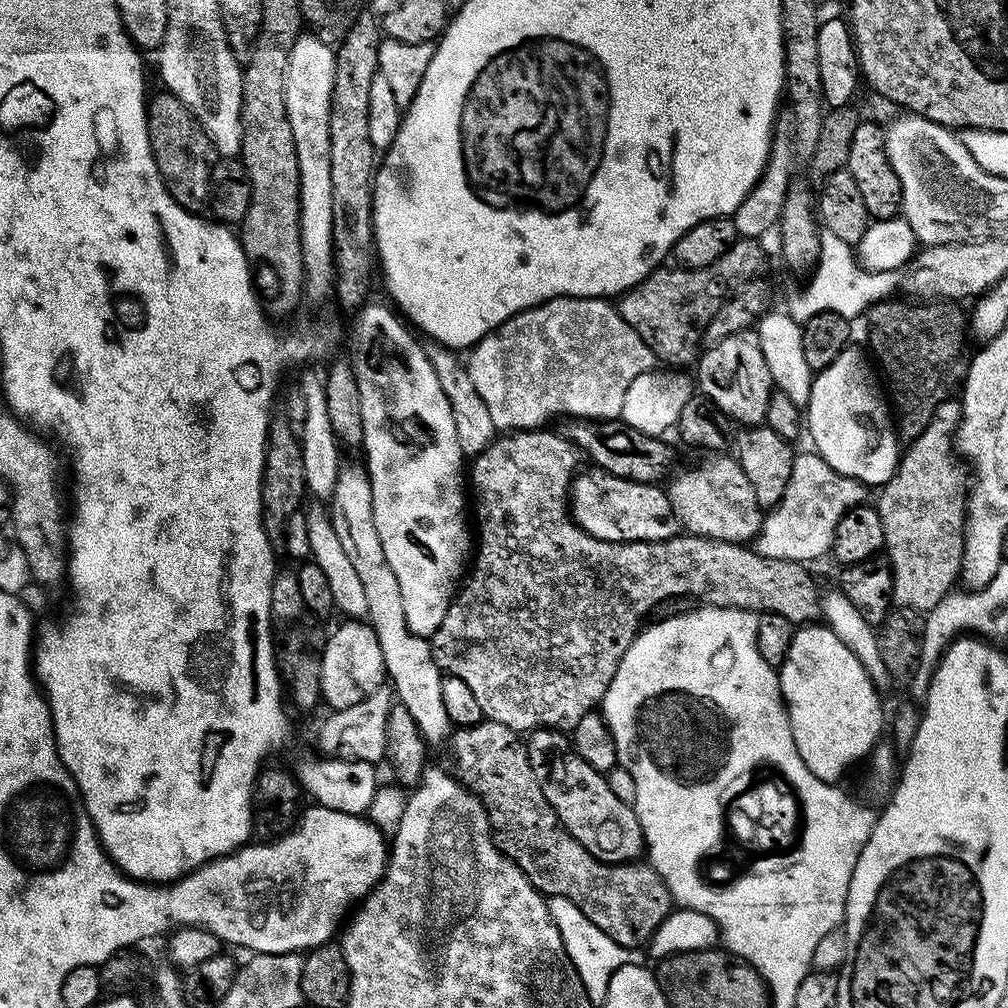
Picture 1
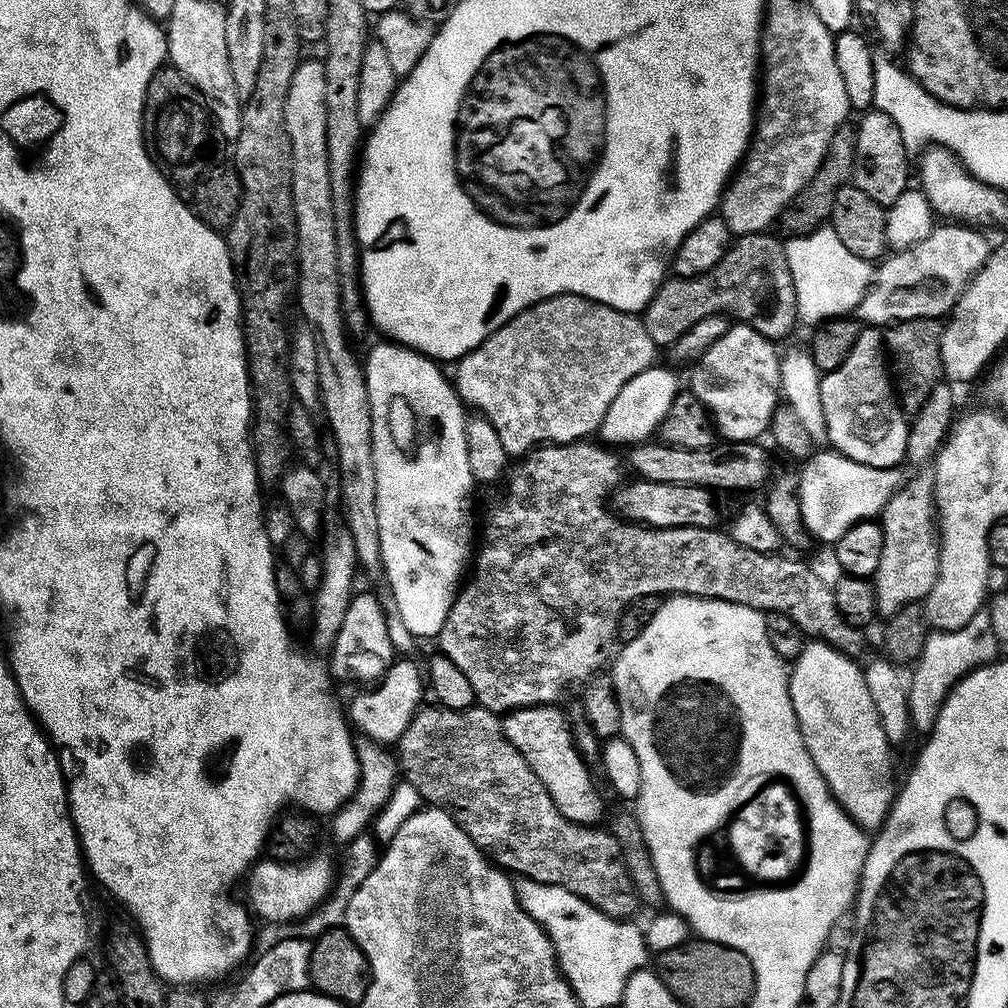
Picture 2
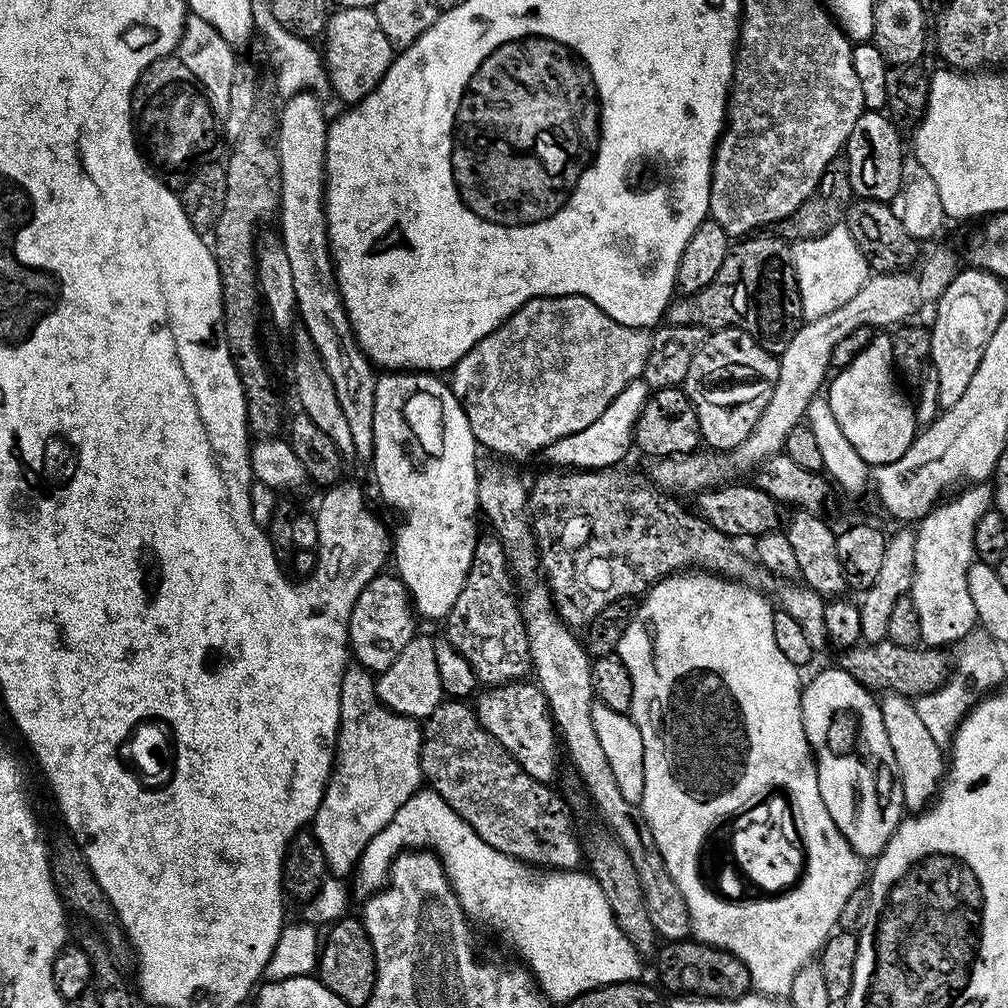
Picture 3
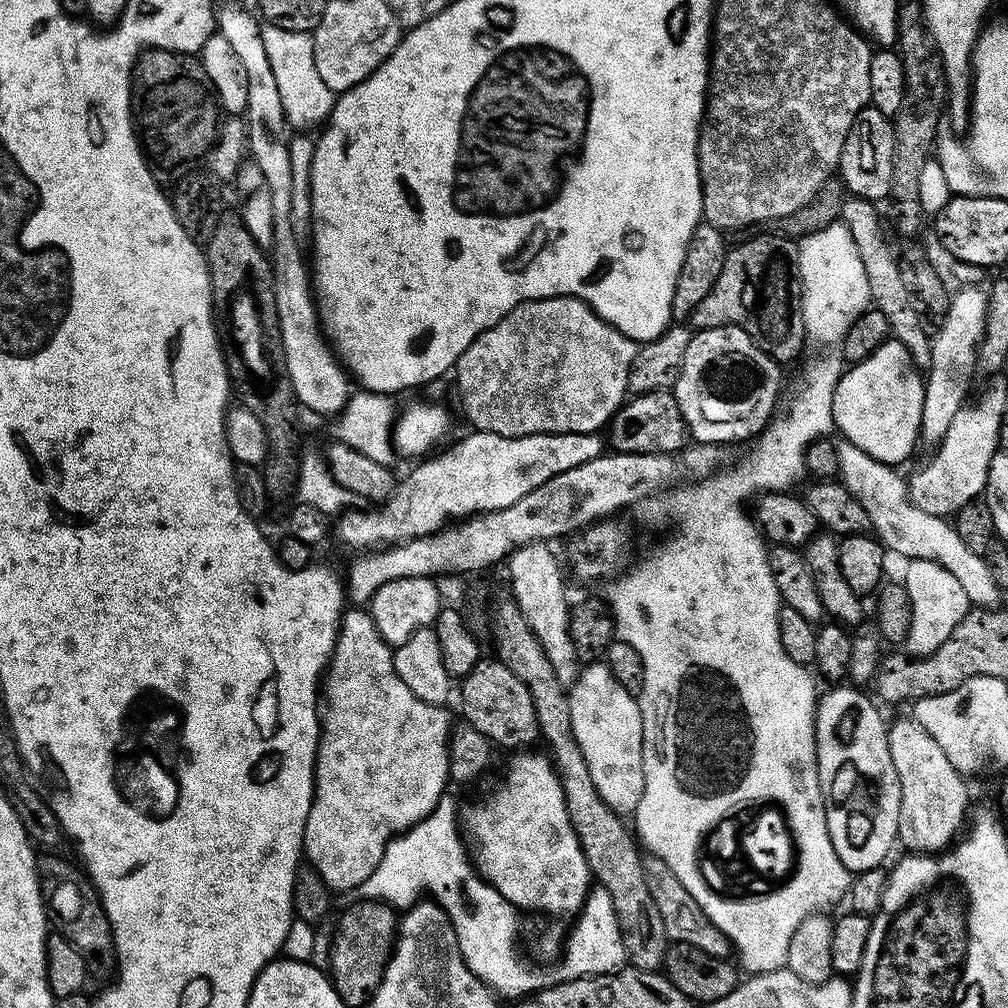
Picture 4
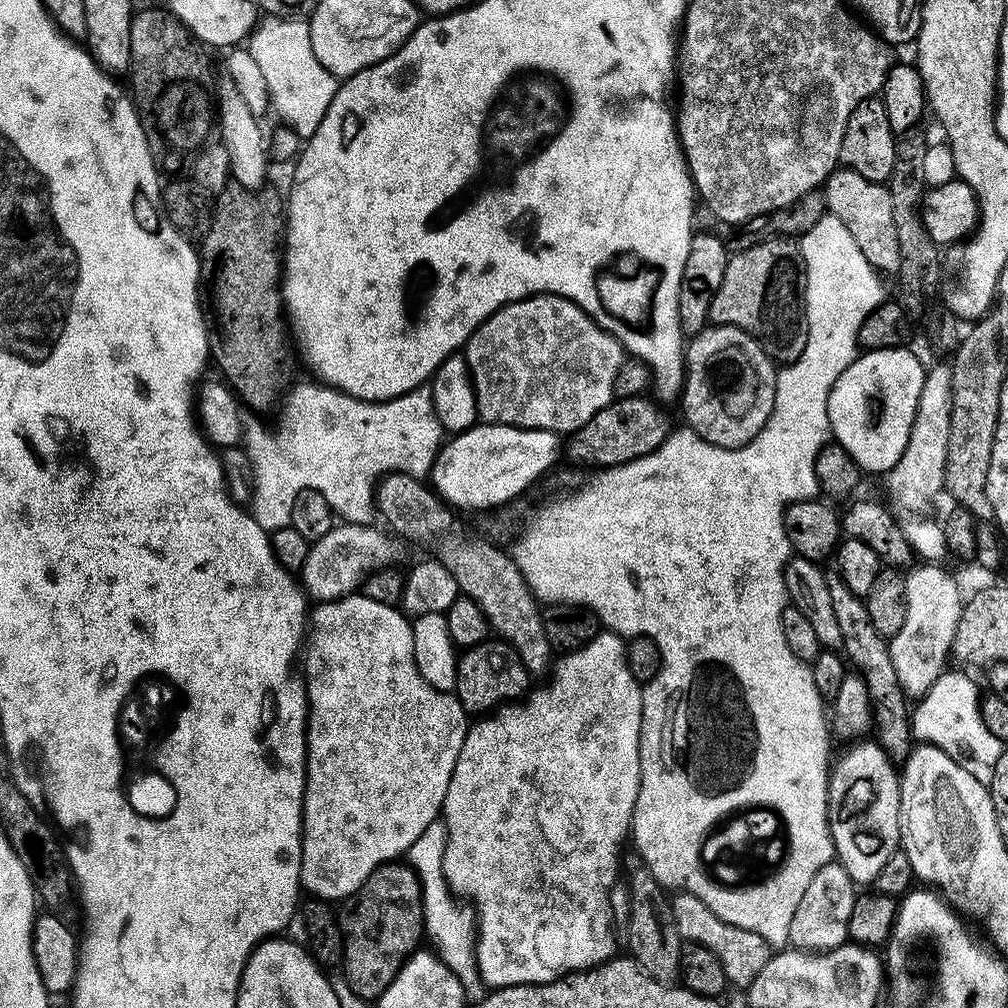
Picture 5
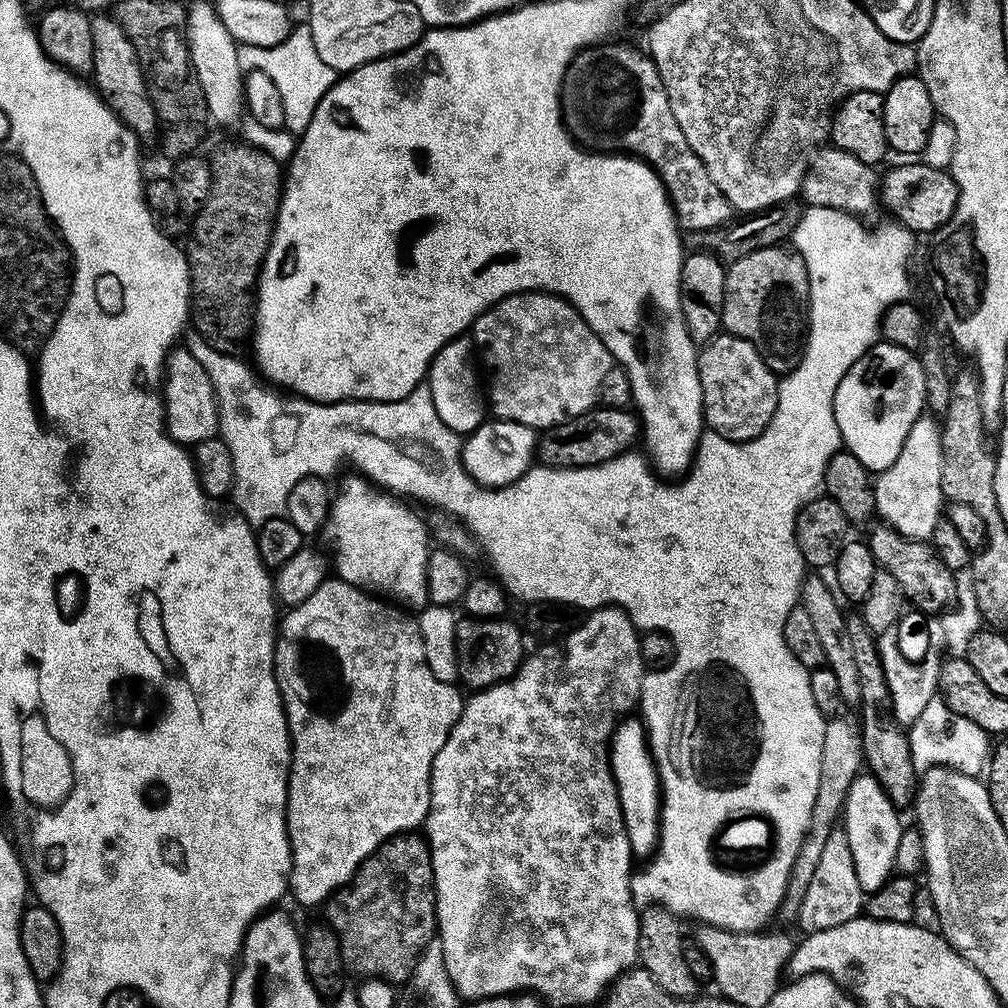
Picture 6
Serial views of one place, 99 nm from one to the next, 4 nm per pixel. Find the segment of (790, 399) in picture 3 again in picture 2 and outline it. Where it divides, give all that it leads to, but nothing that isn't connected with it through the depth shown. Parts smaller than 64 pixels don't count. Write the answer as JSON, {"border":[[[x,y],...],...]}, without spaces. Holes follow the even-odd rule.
{"border":[[[944,222],[920,242],[893,251],[892,257],[889,255],[879,261],[872,285],[854,309],[855,315],[868,326],[891,326],[897,320],[914,318],[947,317],[969,280],[988,260],[990,243],[980,232],[983,231],[964,222]]]}

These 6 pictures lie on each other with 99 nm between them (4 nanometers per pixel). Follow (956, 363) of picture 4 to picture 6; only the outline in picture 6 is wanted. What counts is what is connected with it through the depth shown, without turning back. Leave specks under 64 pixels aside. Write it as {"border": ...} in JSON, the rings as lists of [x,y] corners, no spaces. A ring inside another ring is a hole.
{"border":[[[921,414],[914,426],[910,426],[910,434],[906,434],[906,442],[902,442],[902,450],[898,450],[898,458],[874,480],[879,519],[912,540],[931,541],[934,526],[938,526],[946,508],[942,490],[941,427],[935,415]]]}

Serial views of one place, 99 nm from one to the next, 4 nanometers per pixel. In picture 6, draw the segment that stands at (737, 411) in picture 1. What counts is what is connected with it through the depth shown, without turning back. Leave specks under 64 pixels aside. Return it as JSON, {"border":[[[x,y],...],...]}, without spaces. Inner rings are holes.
{"border":[[[717,334],[699,349],[698,378],[702,382],[704,423],[727,440],[752,440],[774,418],[778,402],[778,376],[771,372],[758,350],[737,336]]]}

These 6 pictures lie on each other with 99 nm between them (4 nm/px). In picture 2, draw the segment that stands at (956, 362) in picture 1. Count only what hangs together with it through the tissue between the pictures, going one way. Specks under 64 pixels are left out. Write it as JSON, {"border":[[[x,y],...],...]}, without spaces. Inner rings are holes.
{"border":[[[914,318],[897,320],[884,332],[886,363],[890,369],[896,399],[905,413],[920,412],[926,398],[930,398],[930,390],[934,390],[941,383],[944,376],[940,353],[941,331],[942,324],[939,319]]]}

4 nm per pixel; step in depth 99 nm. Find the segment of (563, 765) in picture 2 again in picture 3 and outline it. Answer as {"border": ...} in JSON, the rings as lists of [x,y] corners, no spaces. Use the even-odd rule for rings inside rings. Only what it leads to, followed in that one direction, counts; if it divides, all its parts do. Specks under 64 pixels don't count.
{"border":[[[513,682],[488,686],[483,691],[475,697],[477,700],[474,703],[480,725],[502,742],[502,746],[506,746],[508,753],[520,763],[526,774],[530,774],[530,778],[552,782],[556,776],[556,763],[560,758],[562,760],[562,752],[558,747],[558,733],[552,723],[548,703],[539,686],[532,682]]]}

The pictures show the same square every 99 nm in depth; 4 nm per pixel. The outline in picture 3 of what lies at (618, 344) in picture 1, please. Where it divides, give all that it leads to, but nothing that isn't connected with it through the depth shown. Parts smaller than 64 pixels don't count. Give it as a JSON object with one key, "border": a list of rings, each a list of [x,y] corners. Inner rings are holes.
{"border":[[[536,296],[532,300],[527,300],[502,326],[495,328],[482,342],[478,342],[471,348],[464,357],[451,369],[450,387],[458,402],[465,411],[466,418],[469,419],[470,428],[473,431],[477,445],[481,449],[489,448],[492,454],[500,458],[512,460],[524,460],[527,456],[543,453],[544,448],[556,439],[565,438],[566,435],[576,434],[580,430],[585,430],[604,410],[610,402],[614,401],[616,395],[620,394],[630,382],[641,379],[644,375],[646,358],[650,354],[652,345],[652,332],[646,328],[631,328],[622,326],[622,322],[614,322],[610,314],[606,314],[590,298],[585,296]]]}

